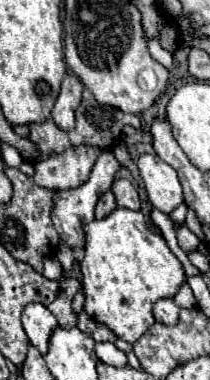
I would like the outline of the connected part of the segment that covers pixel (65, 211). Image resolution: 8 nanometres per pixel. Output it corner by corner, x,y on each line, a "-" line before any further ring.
102,152
92,174
90,174
90,180
84,182
82,186
74,188
74,190
62,190
62,192
56,192
54,194
54,208
52,208
52,222
54,222
54,228
60,236
60,240
70,246
70,248
84,248
84,230
82,226
88,224
90,220
94,220
94,206
98,202
98,198
110,190
112,182
114,182
114,174
120,170
120,164
118,160
114,158
112,152

